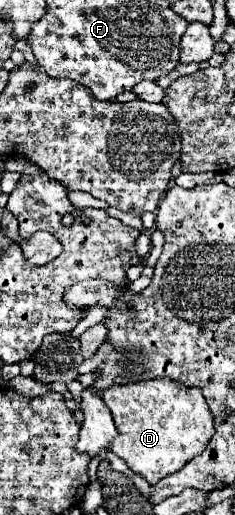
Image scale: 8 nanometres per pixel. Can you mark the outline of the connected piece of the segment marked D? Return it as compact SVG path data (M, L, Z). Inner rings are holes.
M168 377L110 387L102 393L104 403L114 415L118 429L110 449L126 461L126 465L146 477L150 485L180 471L194 455L200 455L214 435L214 419L210 407L196 387L184 387Z

